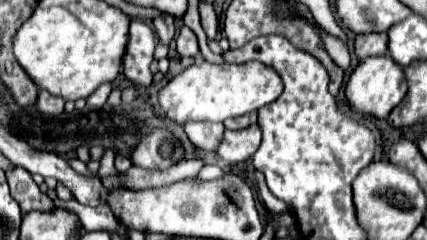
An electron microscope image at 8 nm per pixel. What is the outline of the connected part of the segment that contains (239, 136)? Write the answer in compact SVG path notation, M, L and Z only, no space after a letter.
M248 126L244 130L226 130L224 138L216 148L216 156L228 164L248 160L260 146L260 128Z

